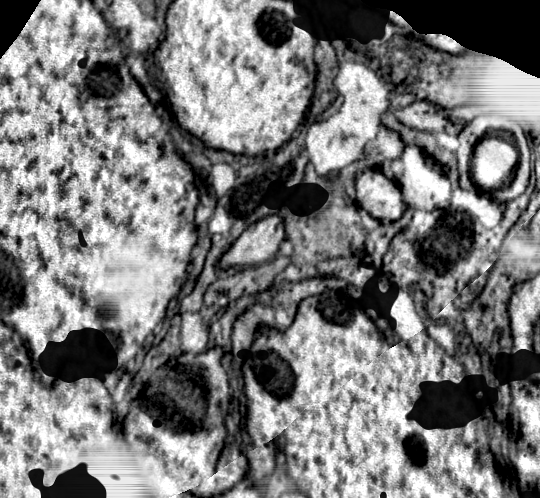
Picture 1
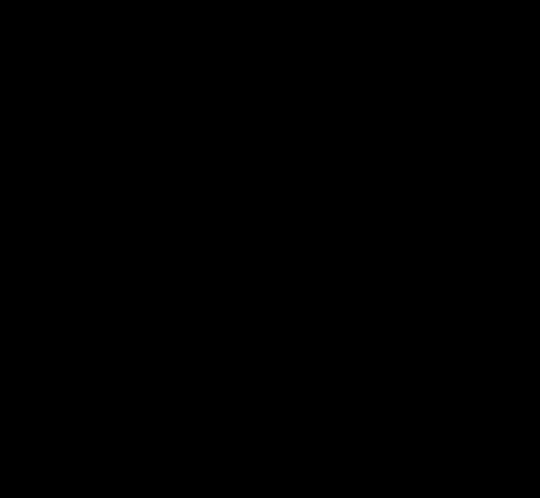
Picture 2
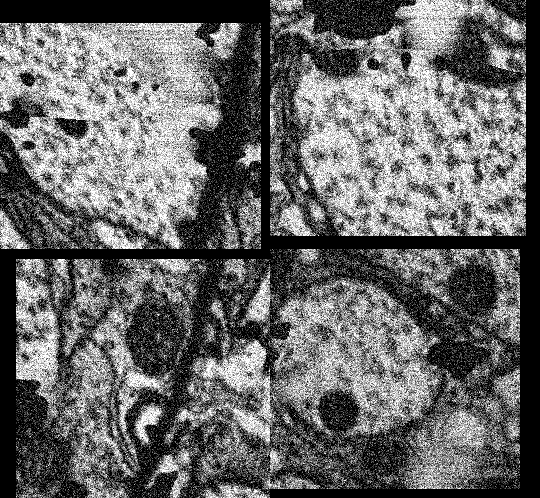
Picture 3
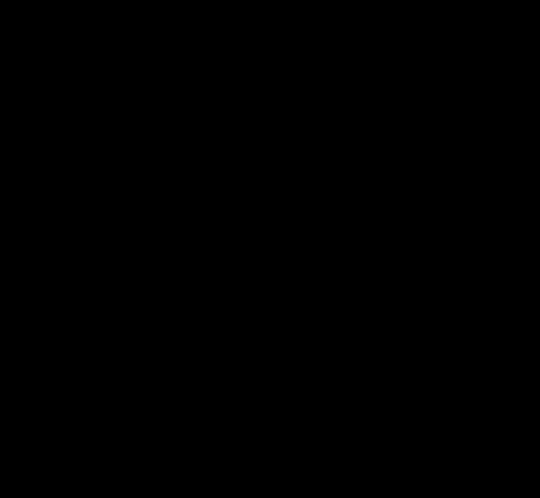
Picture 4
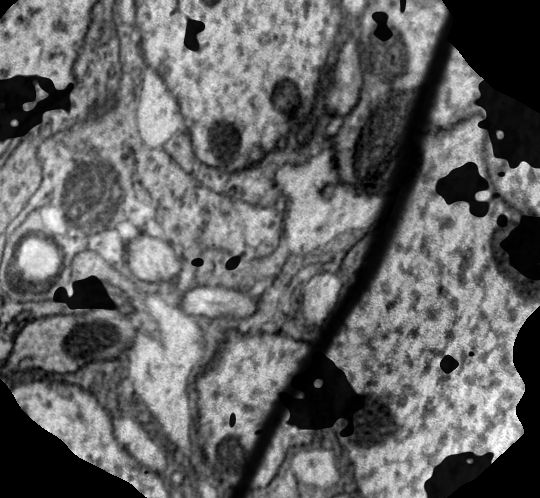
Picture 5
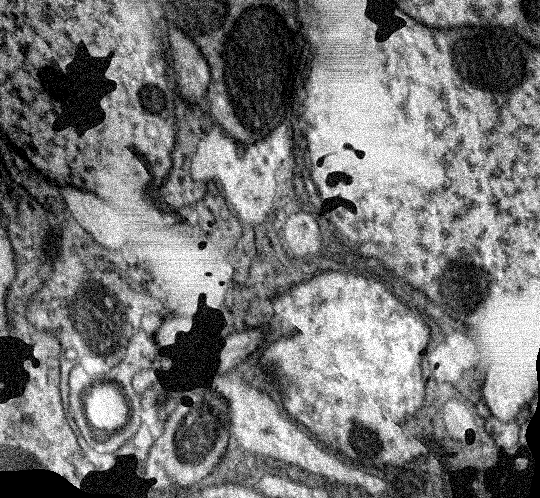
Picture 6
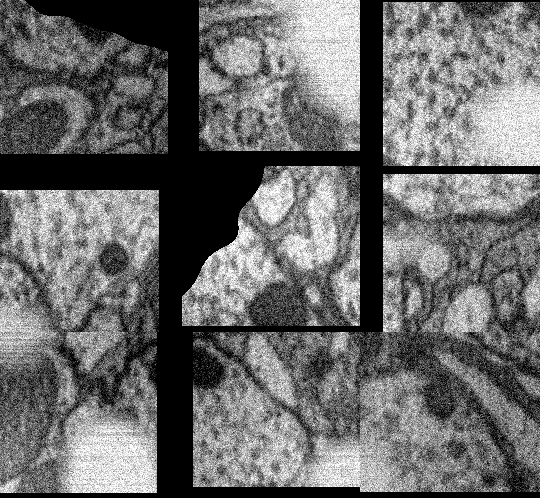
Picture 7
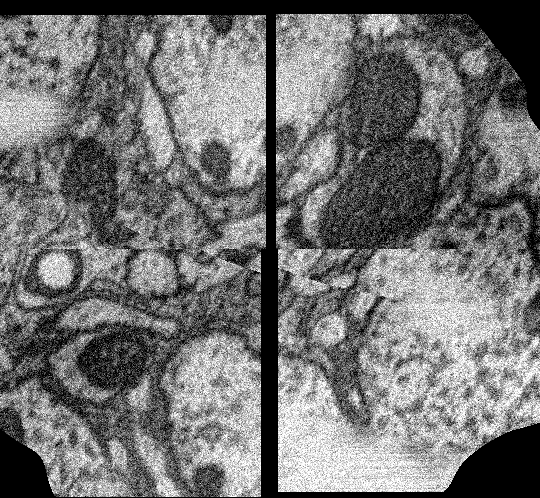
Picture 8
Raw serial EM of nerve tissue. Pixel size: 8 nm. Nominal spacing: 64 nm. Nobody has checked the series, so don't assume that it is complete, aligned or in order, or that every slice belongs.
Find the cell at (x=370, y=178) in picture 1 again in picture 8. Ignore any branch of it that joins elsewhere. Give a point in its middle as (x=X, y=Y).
(x=152, y=273)

